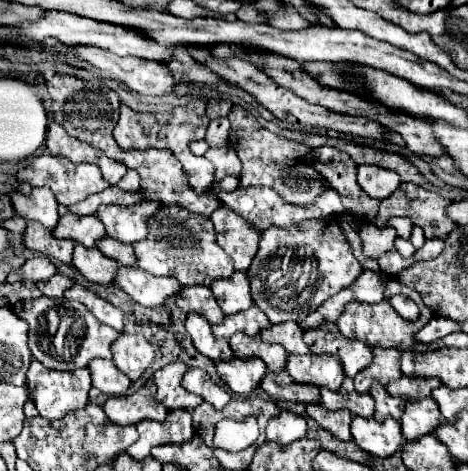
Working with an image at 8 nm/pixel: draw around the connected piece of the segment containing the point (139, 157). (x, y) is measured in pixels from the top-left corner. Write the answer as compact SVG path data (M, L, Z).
M101 131L91 133L91 143L97 145L107 157L111 157L111 159L115 159L115 161L121 161L123 165L127 165L129 169L135 169L135 171L141 175L141 191L145 193L147 201L157 201L157 203L163 203L163 205L177 203L177 205L181 205L181 207L185 207L185 209L189 209L189 211L195 211L195 213L201 213L201 215L207 215L207 217L221 205L219 199L217 199L211 191L197 193L197 191L189 185L189 181L187 181L187 177L185 177L185 173L183 173L183 167L181 167L181 163L179 163L179 159L175 159L175 155L173 155L171 151L167 151L167 149L153 149L153 147L139 149L139 151L137 151L137 149L125 151L125 149L121 149L121 147L115 143L113 135L109 137L109 141L105 141L107 145L103 145L103 133L101 133Z

